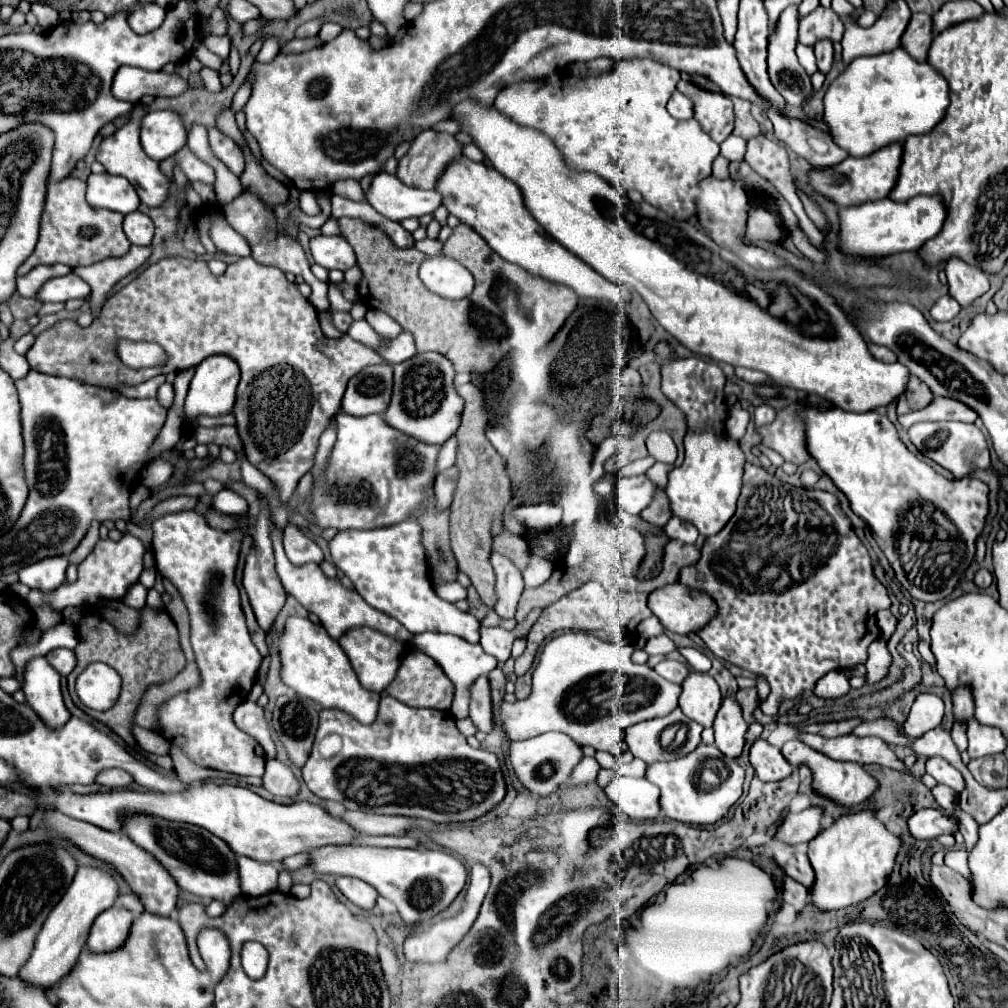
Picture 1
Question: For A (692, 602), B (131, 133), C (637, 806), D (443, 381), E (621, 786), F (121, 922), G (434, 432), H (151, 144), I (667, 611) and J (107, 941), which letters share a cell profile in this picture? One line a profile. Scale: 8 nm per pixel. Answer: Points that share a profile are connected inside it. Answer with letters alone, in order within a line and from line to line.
A I
B
C E
D G
F J
H

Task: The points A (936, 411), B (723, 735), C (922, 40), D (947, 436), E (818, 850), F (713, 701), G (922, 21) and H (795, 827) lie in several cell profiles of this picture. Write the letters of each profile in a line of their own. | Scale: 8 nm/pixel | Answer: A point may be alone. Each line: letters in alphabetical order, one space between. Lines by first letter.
A
B
C G
D
E
F
H

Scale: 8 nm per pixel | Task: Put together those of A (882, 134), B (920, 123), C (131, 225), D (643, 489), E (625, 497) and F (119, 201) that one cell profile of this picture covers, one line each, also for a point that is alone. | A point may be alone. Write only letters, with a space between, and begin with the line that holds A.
A B
C
D E
F

